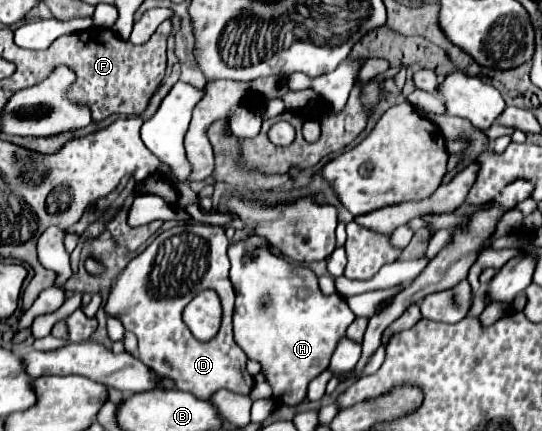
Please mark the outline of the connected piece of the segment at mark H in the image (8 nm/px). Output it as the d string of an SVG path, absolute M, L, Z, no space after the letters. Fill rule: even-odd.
M259 235L229 245L229 259L231 259L231 283L237 293L233 315L235 341L249 359L261 363L261 373L273 389L273 399L277 399L285 407L297 407L307 397L309 381L329 367L329 359L335 351L335 345L339 337L345 335L355 315L349 309L347 299L343 295L339 293L323 295L317 285L317 277L311 269L303 265L291 265L283 257L273 255L271 251L267 251L267 241Z

